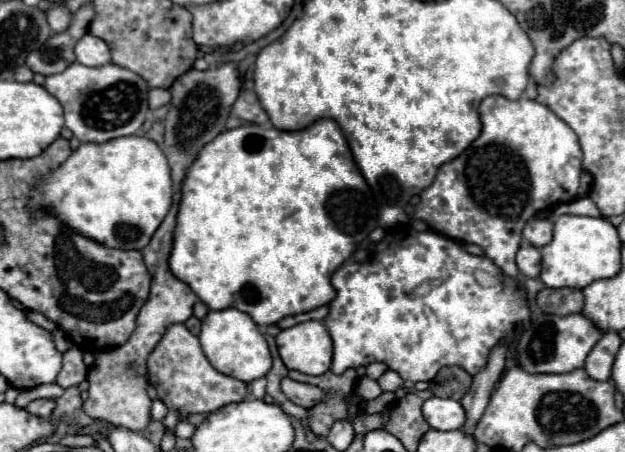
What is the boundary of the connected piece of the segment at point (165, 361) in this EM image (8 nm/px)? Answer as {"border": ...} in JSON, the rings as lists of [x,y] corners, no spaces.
{"border":[[[181,323],[169,327],[161,343],[149,355],[149,381],[157,389],[157,395],[167,405],[167,409],[177,411],[179,417],[193,413],[213,413],[227,403],[245,401],[249,397],[247,385],[243,381],[219,373],[205,359],[199,339],[191,335]]]}

